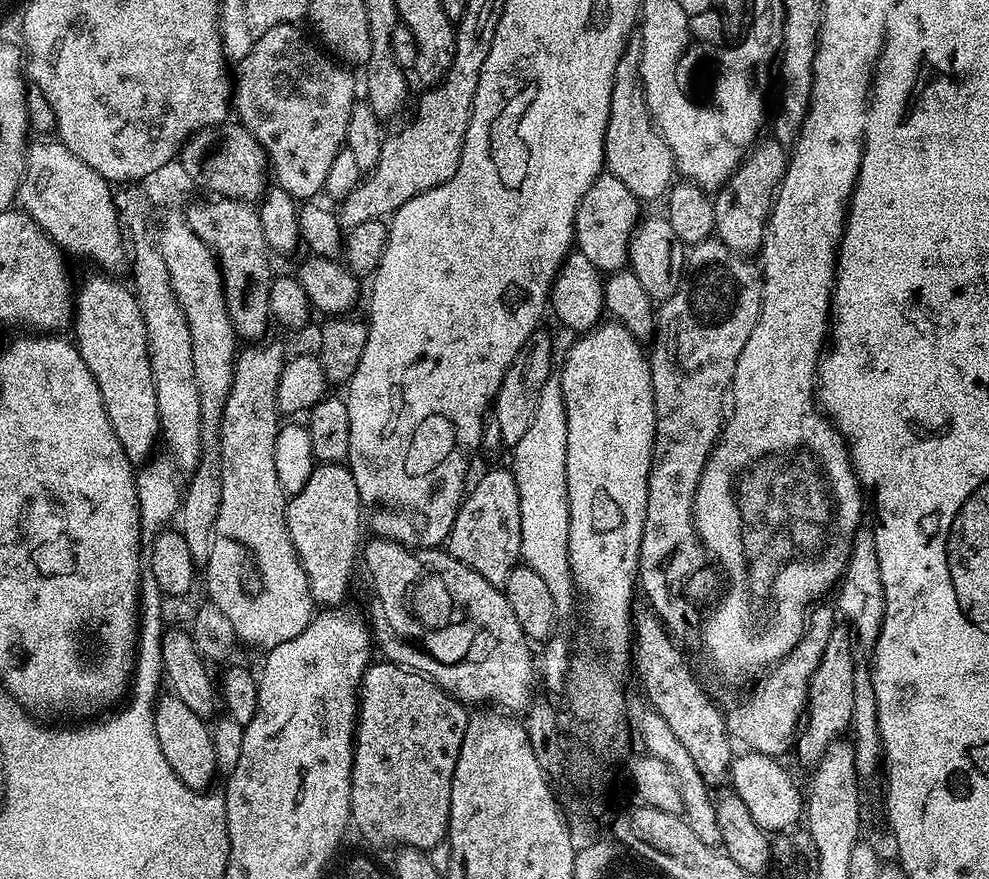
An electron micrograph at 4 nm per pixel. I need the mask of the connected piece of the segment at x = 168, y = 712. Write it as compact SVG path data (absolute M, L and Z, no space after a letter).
M164 694L157 699L154 726L158 734L158 742L162 746L162 754L166 754L166 762L174 770L184 784L197 790L204 790L216 776L216 744L208 733L205 717L194 714L182 698Z

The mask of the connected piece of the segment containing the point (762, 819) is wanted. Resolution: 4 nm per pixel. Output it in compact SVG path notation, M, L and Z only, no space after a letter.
M744 750L741 753L732 762L730 788L738 798L742 798L742 802L746 802L746 810L750 810L754 822L769 834L779 834L799 825L806 812L806 800L803 795L800 797L799 786L780 765L781 761L761 752Z

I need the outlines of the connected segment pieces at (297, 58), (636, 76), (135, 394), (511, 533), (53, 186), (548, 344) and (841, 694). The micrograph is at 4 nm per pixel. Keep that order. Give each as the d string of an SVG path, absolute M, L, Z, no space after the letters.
M296 24L274 26L254 42L248 57L239 61L240 77L234 80L234 112L240 115L239 123L263 146L275 183L297 202L311 201L324 192L330 165L348 138L350 110L358 102L356 80L348 73L351 71L313 44Z
M629 39L622 58L618 58L618 70L614 70L614 90L610 94L610 118L604 135L604 162L610 175L618 178L618 182L622 182L622 186L626 186L626 190L630 190L630 194L634 194L641 202L647 202L647 200L656 200L659 196L660 199L667 197L668 189L674 183L677 170L674 154L664 135L656 129L656 124L648 109L642 82L642 70L640 69L641 62L642 50L639 39Z
M106 274L88 276L79 281L78 291L74 296L74 343L80 356L86 362L90 374L94 374L94 382L98 382L98 390L102 394L102 402L106 414L112 423L112 429L129 461L147 461L153 455L152 447L160 436L160 419L158 418L158 398L154 394L154 378L150 370L148 357L148 331L140 304L136 300L135 291L127 283L118 284L116 279Z
M492 468L460 502L460 509L454 518L454 526L446 541L446 551L458 562L470 566L486 582L503 589L506 578L521 563L522 514L518 494L518 482L507 468Z
M59 139L34 140L26 148L19 207L32 216L40 229L65 253L88 255L100 267L97 269L116 274L114 272L126 264L126 236L122 231L118 200L112 197L113 185L104 180L102 174L90 170L90 166Z
M537 330L524 343L522 350L518 350L510 370L506 370L506 378L502 378L502 386L494 401L494 419L500 423L505 445L514 446L522 434L530 430L530 422L534 422L534 414L538 410L538 398L542 398L542 386L553 379L552 367L552 336L544 330Z
M837 626L832 629L822 662L814 670L812 681L808 683L808 706L806 723L799 729L794 745L794 756L804 764L816 766L827 747L839 741L849 731L854 714L854 636L847 627Z

